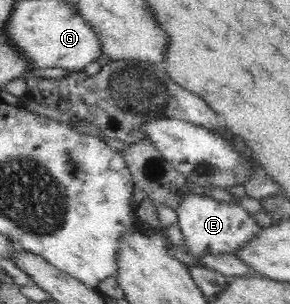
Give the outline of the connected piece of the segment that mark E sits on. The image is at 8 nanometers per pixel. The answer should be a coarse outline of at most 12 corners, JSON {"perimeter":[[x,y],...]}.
{"perimeter":[[192,193],[175,211],[200,259],[234,254],[262,227],[240,205]]}

